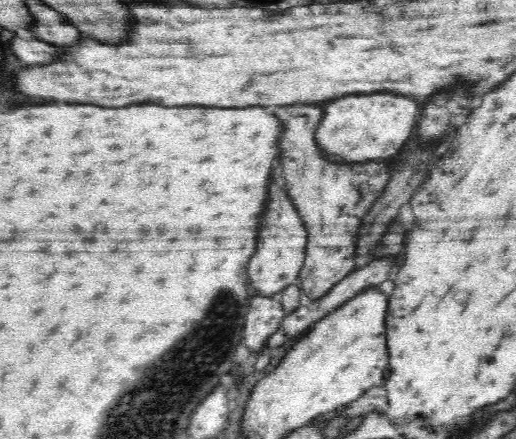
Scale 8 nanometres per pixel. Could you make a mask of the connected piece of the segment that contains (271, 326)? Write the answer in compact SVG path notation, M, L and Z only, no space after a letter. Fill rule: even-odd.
M256 295L250 298L243 327L242 344L248 348L251 354L258 357L254 364L254 370L265 369L270 364L272 356L266 340L277 332L285 316L283 305L277 297Z

